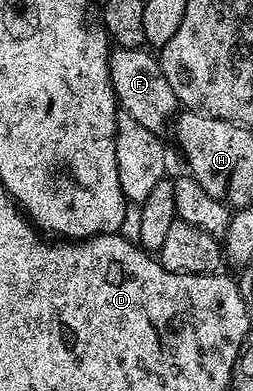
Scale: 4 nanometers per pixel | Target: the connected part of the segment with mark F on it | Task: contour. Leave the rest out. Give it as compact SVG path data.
M115 48L110 55L110 86L114 88L114 98L118 100L121 112L126 113L136 123L148 127L148 131L159 135L171 128L172 122L179 112L176 91L172 91L168 79L164 79L159 58L154 57L145 48Z

